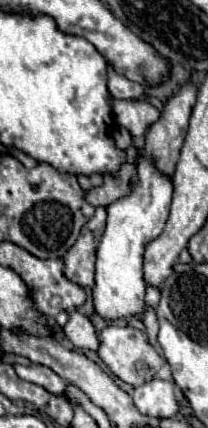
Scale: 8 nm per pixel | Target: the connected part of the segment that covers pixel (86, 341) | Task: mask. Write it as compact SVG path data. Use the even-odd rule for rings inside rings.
M77 310L69 312L69 322L65 324L63 332L67 336L67 340L75 346L75 348L87 348L87 350L99 350L101 342L99 342L99 332L93 326L93 322L85 316L79 314Z

